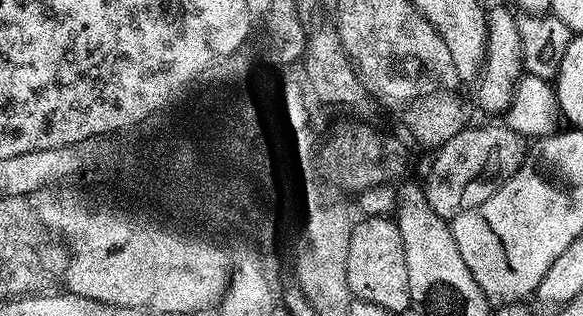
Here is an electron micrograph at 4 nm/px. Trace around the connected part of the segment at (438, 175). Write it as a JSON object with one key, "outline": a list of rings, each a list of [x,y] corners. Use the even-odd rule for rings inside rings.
{"outline":[[[501,122],[490,123],[487,127],[468,125],[452,141],[437,148],[430,176],[424,179],[428,205],[444,220],[452,221],[476,205],[484,205],[492,193],[496,193],[520,169],[526,159],[528,143]]]}

